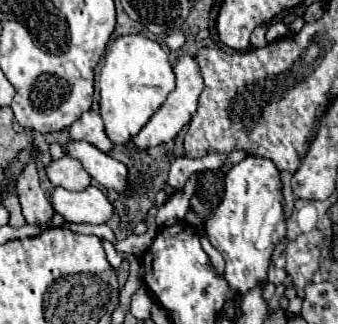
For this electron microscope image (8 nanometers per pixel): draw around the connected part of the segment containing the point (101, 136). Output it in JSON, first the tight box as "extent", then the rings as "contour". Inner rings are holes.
{"extent":[69,109,113,153],"contour":[[[89,109],[85,111],[71,127],[69,127],[69,135],[73,141],[87,141],[91,145],[95,145],[97,149],[109,153],[113,143],[109,141],[109,137],[105,135],[105,129],[103,129],[103,119],[97,111]]]}

